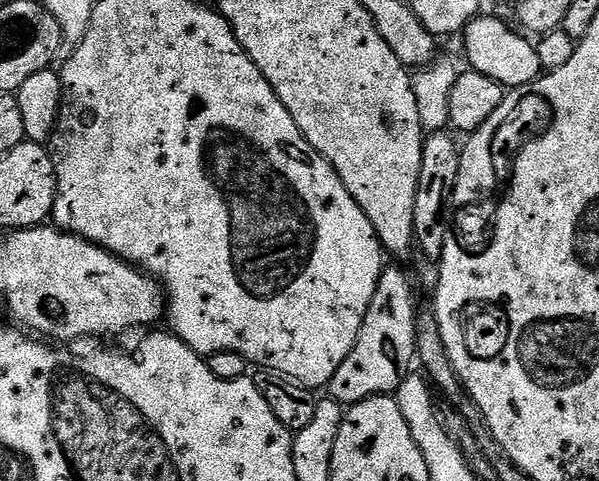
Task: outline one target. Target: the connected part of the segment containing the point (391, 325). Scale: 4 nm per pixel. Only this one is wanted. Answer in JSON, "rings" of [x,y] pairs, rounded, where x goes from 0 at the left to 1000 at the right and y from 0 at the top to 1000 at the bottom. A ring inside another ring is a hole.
{"rings":[[[649,551],[634,574],[624,624],[618,624],[618,640],[611,649],[611,665],[604,665],[604,690],[598,690],[598,707],[591,723],[584,723],[584,740],[571,748],[571,765],[558,773],[546,798],[551,825],[579,848],[613,827],[659,821],[661,809],[673,798],[696,751],[696,659],[694,611],[688,605],[686,582],[664,555]]]}

